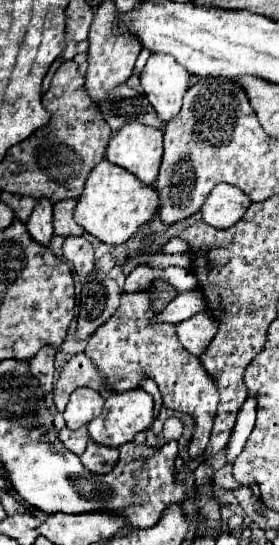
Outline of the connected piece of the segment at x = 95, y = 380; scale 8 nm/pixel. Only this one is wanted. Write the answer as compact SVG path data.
M83 352L71 356L71 360L65 364L61 378L55 384L55 406L59 412L65 410L65 404L69 400L69 394L79 388L79 386L87 386L93 388L101 394L105 394L109 390L109 386L101 380L99 368L95 366L93 360L89 360Z

